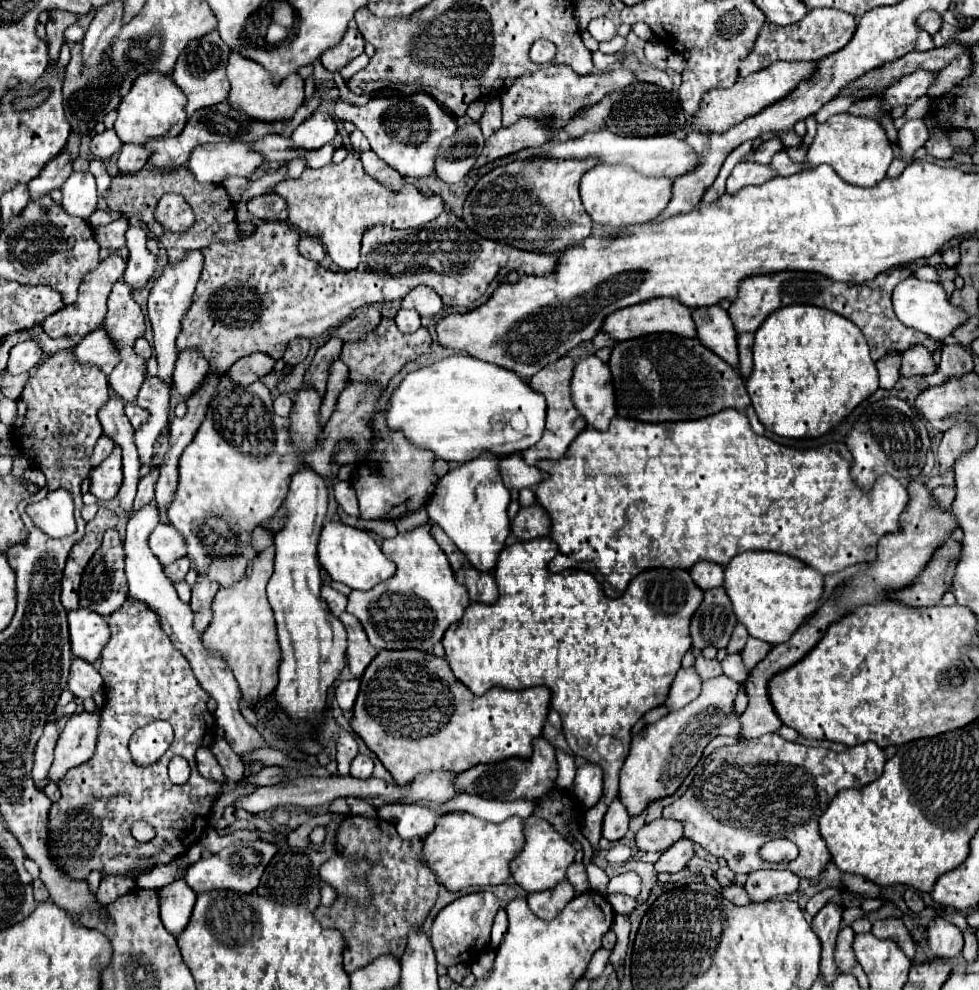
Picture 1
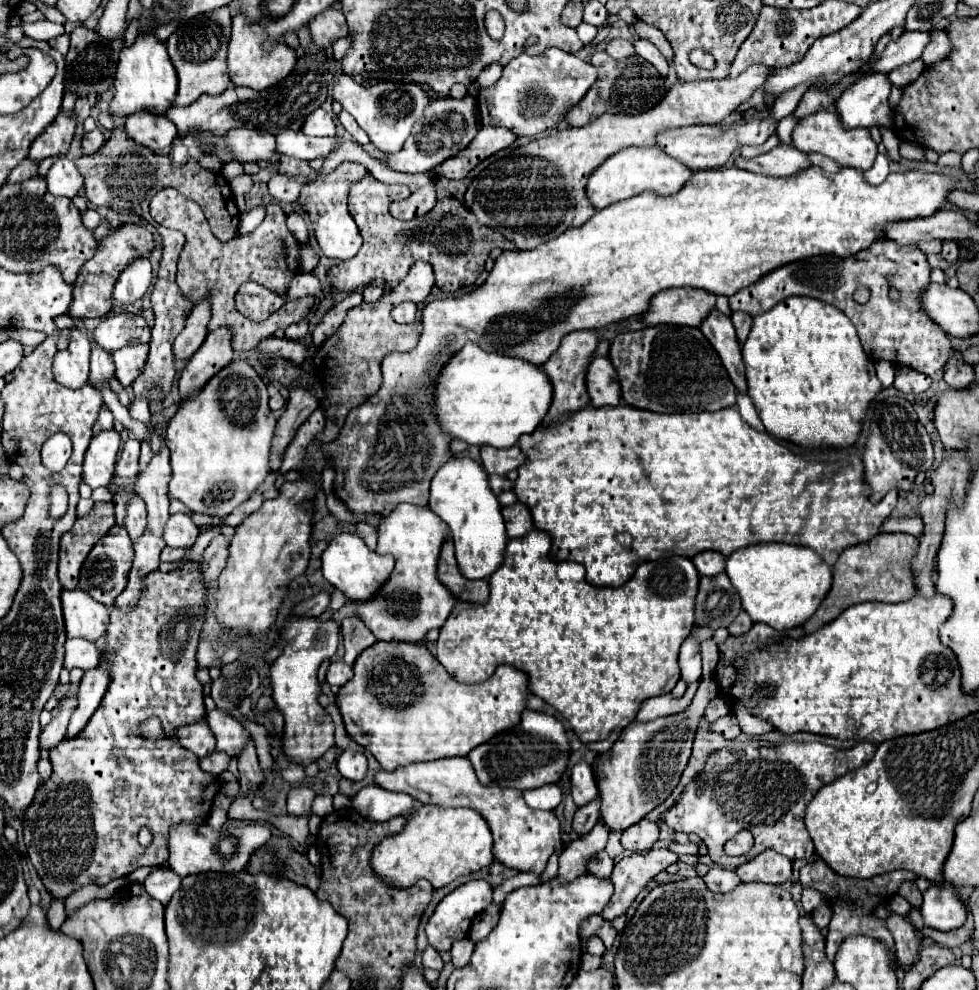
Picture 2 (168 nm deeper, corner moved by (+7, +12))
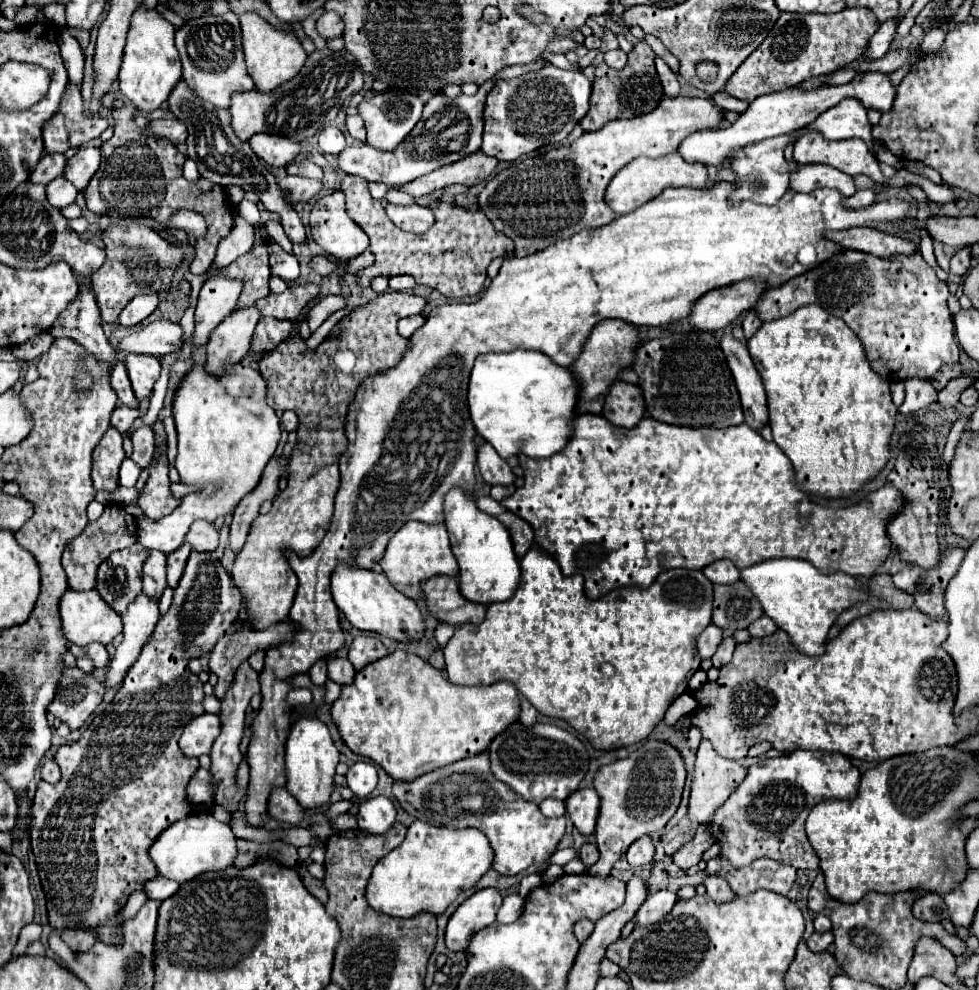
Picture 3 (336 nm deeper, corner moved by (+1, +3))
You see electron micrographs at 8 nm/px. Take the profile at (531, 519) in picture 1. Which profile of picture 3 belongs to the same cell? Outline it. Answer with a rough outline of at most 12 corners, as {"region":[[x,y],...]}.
{"region":[[505,511],[497,517],[511,535],[517,557],[533,547],[533,529]]}

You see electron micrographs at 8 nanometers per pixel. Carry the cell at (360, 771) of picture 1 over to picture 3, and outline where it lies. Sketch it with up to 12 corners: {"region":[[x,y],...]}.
{"region":[[355,763],[347,771],[349,789],[365,799],[377,787],[371,763]]}

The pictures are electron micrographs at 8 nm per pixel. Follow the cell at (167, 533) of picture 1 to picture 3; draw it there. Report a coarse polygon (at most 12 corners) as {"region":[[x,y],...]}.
{"region":[[195,521],[185,537],[197,551],[215,551],[219,529]]}

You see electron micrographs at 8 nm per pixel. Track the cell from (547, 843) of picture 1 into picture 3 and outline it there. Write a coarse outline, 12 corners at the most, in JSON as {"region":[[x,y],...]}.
{"region":[[489,751],[395,781],[403,811],[483,831],[493,869],[543,869],[565,817],[493,777]]}

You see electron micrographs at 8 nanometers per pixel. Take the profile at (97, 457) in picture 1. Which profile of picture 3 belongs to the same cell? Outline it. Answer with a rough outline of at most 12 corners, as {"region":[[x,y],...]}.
{"region":[[119,405],[111,415],[111,425],[125,433],[139,409]]}

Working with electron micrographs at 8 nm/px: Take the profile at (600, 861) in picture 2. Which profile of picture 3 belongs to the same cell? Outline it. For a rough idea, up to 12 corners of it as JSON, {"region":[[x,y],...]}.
{"region":[[663,741],[601,767],[595,827],[607,877],[679,807],[683,759]]}

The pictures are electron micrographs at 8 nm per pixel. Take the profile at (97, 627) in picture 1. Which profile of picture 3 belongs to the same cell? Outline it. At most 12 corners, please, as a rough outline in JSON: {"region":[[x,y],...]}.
{"region":[[97,589],[61,597],[63,635],[73,645],[109,645],[123,631]]}

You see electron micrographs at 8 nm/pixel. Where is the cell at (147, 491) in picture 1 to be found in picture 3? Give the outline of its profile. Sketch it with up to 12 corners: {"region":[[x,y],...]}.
{"region":[[151,551],[143,567],[143,593],[161,599],[167,561]]}

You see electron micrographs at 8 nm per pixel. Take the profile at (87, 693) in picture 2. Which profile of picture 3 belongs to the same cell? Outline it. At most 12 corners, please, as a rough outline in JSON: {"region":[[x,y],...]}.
{"region":[[139,595],[123,615],[123,643],[105,687],[119,687],[159,619],[159,607]]}

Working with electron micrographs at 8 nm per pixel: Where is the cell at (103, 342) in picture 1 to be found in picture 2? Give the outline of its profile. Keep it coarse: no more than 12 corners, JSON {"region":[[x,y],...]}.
{"region":[[121,312],[101,318],[93,340],[113,354],[147,344],[143,316]]}

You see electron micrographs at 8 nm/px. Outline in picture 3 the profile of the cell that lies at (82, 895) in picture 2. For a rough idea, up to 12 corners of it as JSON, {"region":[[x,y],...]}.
{"region":[[61,931],[75,953],[85,953],[95,943],[93,933]]}

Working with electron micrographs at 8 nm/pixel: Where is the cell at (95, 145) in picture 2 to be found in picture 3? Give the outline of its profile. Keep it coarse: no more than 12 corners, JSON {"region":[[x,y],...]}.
{"region":[[83,145],[67,161],[63,177],[85,191],[101,161],[99,149]]}

